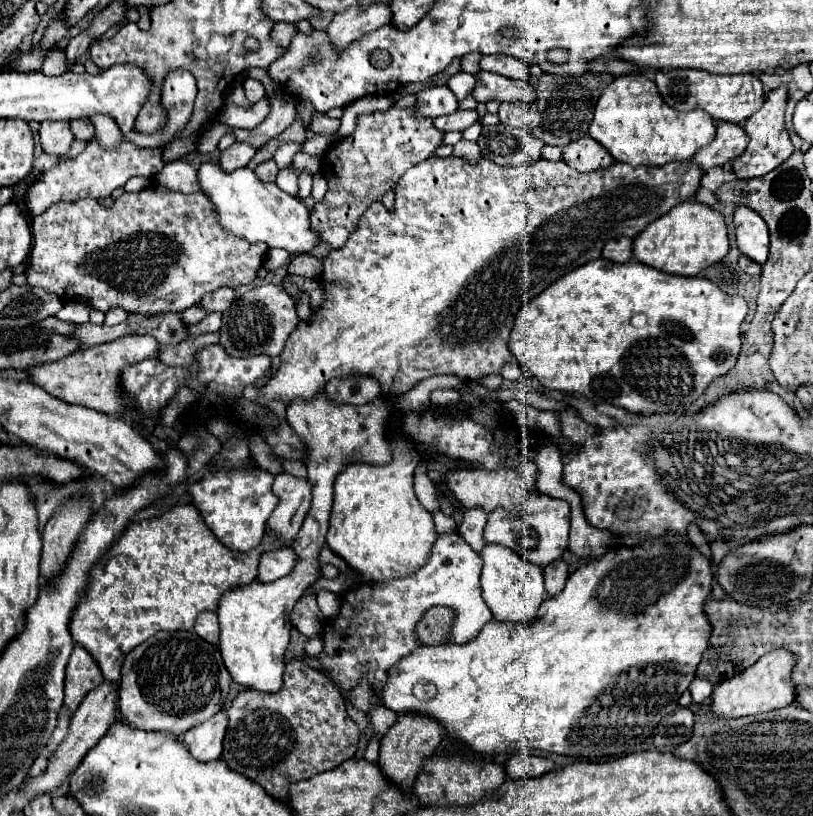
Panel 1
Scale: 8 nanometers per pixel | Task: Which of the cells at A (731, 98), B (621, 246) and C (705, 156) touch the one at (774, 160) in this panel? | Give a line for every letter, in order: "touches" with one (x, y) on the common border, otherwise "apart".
A: touches (756, 111)
B: apart
C: touches (747, 142)

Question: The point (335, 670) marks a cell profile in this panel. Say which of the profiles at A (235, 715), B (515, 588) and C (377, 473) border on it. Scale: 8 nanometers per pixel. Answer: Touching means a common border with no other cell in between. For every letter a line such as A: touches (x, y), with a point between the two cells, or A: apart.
A: touches (333, 681)
B: touches (481, 588)
C: touches (408, 575)

